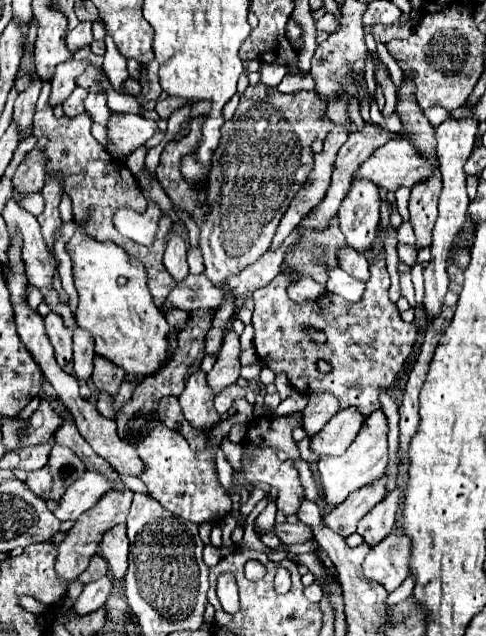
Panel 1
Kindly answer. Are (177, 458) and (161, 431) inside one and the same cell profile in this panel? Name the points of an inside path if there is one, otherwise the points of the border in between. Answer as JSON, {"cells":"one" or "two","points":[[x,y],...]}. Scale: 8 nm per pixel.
{"cells":"one","points":[[165,447]]}

